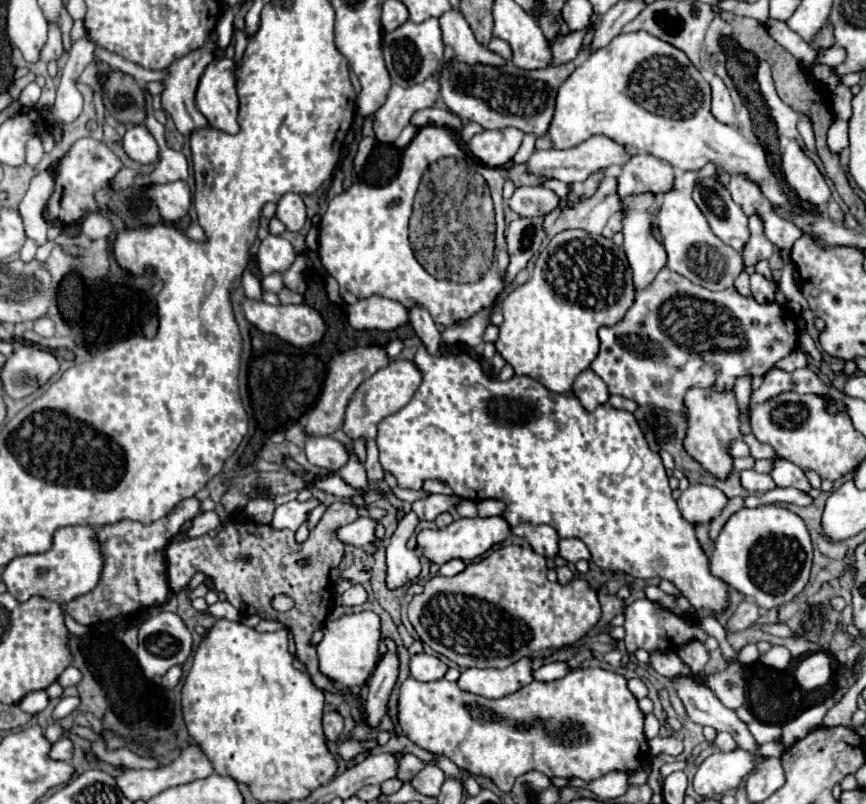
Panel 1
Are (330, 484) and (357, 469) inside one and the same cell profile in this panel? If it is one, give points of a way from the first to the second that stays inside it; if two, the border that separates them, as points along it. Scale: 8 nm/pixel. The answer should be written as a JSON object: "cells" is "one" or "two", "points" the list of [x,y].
{"cells":"two","points":[[322,474],[324,478],[330,476],[340,477],[343,481],[345,481],[347,485],[350,485],[350,488],[358,490],[359,493]]}

